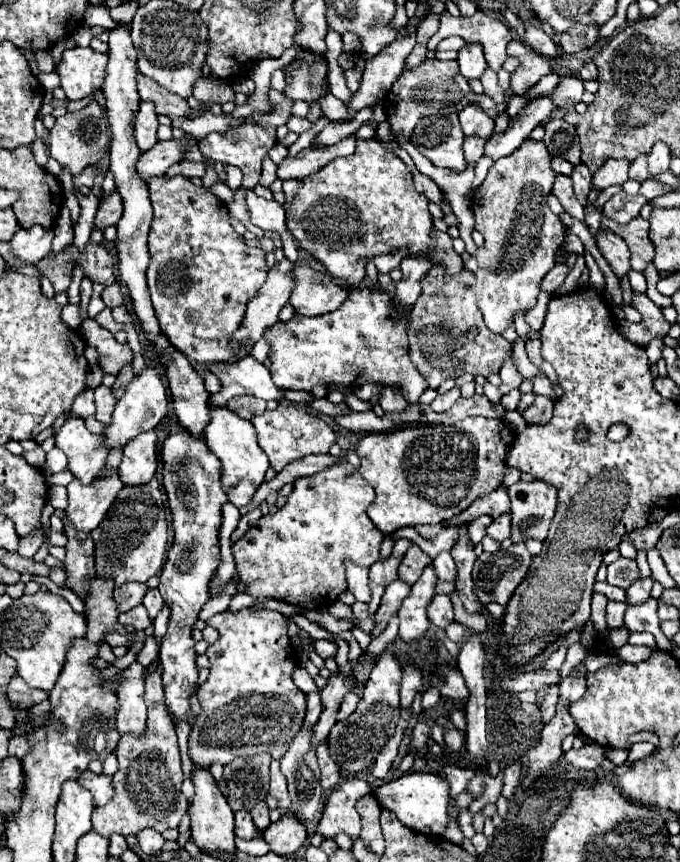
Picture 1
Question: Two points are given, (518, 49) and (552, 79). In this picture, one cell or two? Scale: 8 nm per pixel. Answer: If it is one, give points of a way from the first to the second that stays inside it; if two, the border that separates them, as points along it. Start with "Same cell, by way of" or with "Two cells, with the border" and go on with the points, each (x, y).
Two cells, with the border (525, 95), (525, 93), (534, 85), (536, 85), (544, 76), (555, 71)

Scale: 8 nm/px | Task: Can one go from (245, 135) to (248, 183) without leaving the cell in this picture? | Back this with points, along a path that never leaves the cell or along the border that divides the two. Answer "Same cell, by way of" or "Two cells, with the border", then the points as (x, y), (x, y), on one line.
Same cell, by way of (252, 159)

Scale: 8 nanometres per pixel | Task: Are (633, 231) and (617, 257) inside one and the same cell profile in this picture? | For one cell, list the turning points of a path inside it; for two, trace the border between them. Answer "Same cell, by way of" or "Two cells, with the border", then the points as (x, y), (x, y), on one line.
Two cells, with the border (600, 229), (607, 233), (614, 233), (616, 234), (616, 236), (623, 238), (623, 241), (627, 244), (627, 249), (630, 249), (631, 252), (631, 269)

